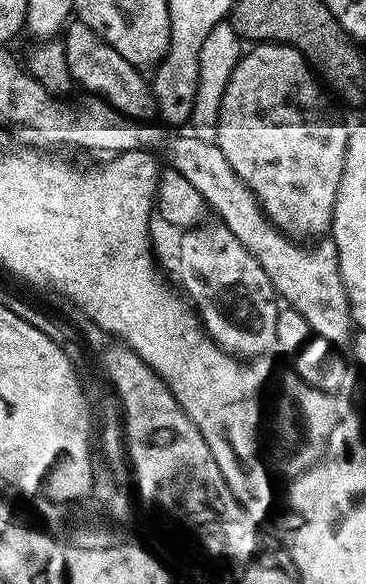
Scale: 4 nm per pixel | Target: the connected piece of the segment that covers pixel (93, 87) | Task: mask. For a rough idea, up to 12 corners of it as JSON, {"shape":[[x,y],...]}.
{"shape":[[86,23],[64,28],[82,92],[130,120],[158,114],[150,80]]}

